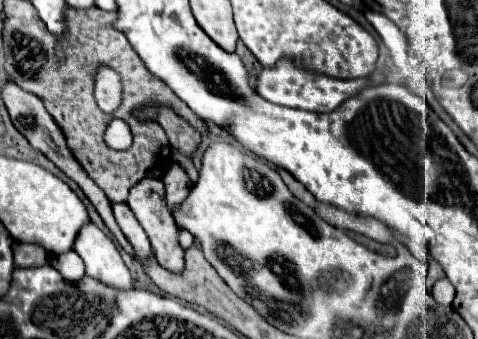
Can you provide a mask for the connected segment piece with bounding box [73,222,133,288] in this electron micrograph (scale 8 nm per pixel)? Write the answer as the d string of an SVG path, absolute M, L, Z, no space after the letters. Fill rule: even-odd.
M93 222L81 226L77 240L73 242L73 250L83 258L87 276L113 284L115 288L133 288L129 268L121 260L113 240Z

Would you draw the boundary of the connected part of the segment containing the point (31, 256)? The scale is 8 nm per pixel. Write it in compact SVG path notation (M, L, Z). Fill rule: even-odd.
M13 242L13 262L19 268L31 268L31 266L43 266L47 264L49 254L37 246L37 244L27 244L27 242Z

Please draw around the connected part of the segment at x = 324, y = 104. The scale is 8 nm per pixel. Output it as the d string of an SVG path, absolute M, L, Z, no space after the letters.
M281 60L281 64L277 68L265 68L259 74L257 92L265 100L279 104L279 106L299 108L299 110L307 110L307 112L331 112L369 84L371 84L369 78L339 80L339 78L329 78L329 76L317 76L315 72L309 72L291 60Z

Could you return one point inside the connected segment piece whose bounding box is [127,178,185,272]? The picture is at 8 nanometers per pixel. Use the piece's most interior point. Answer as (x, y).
(147, 198)

